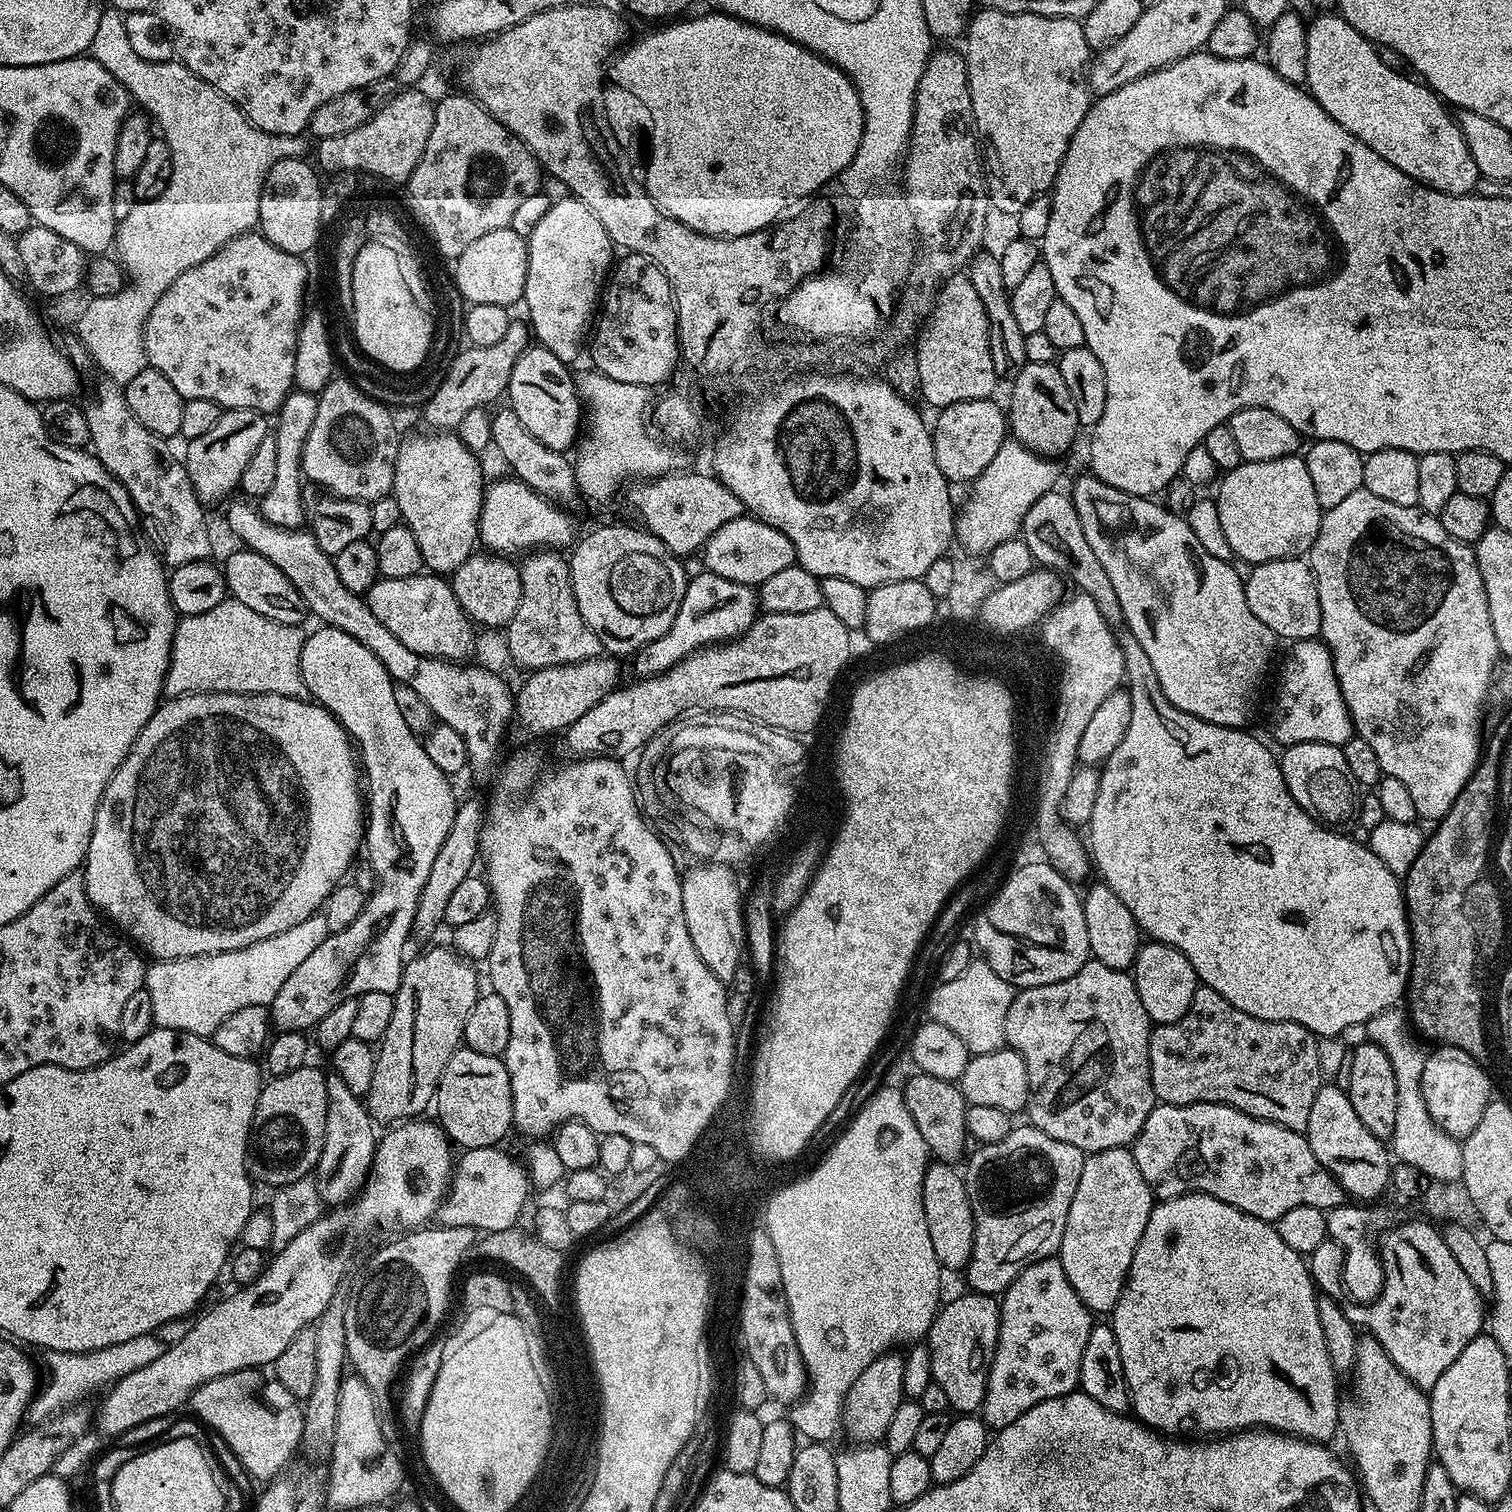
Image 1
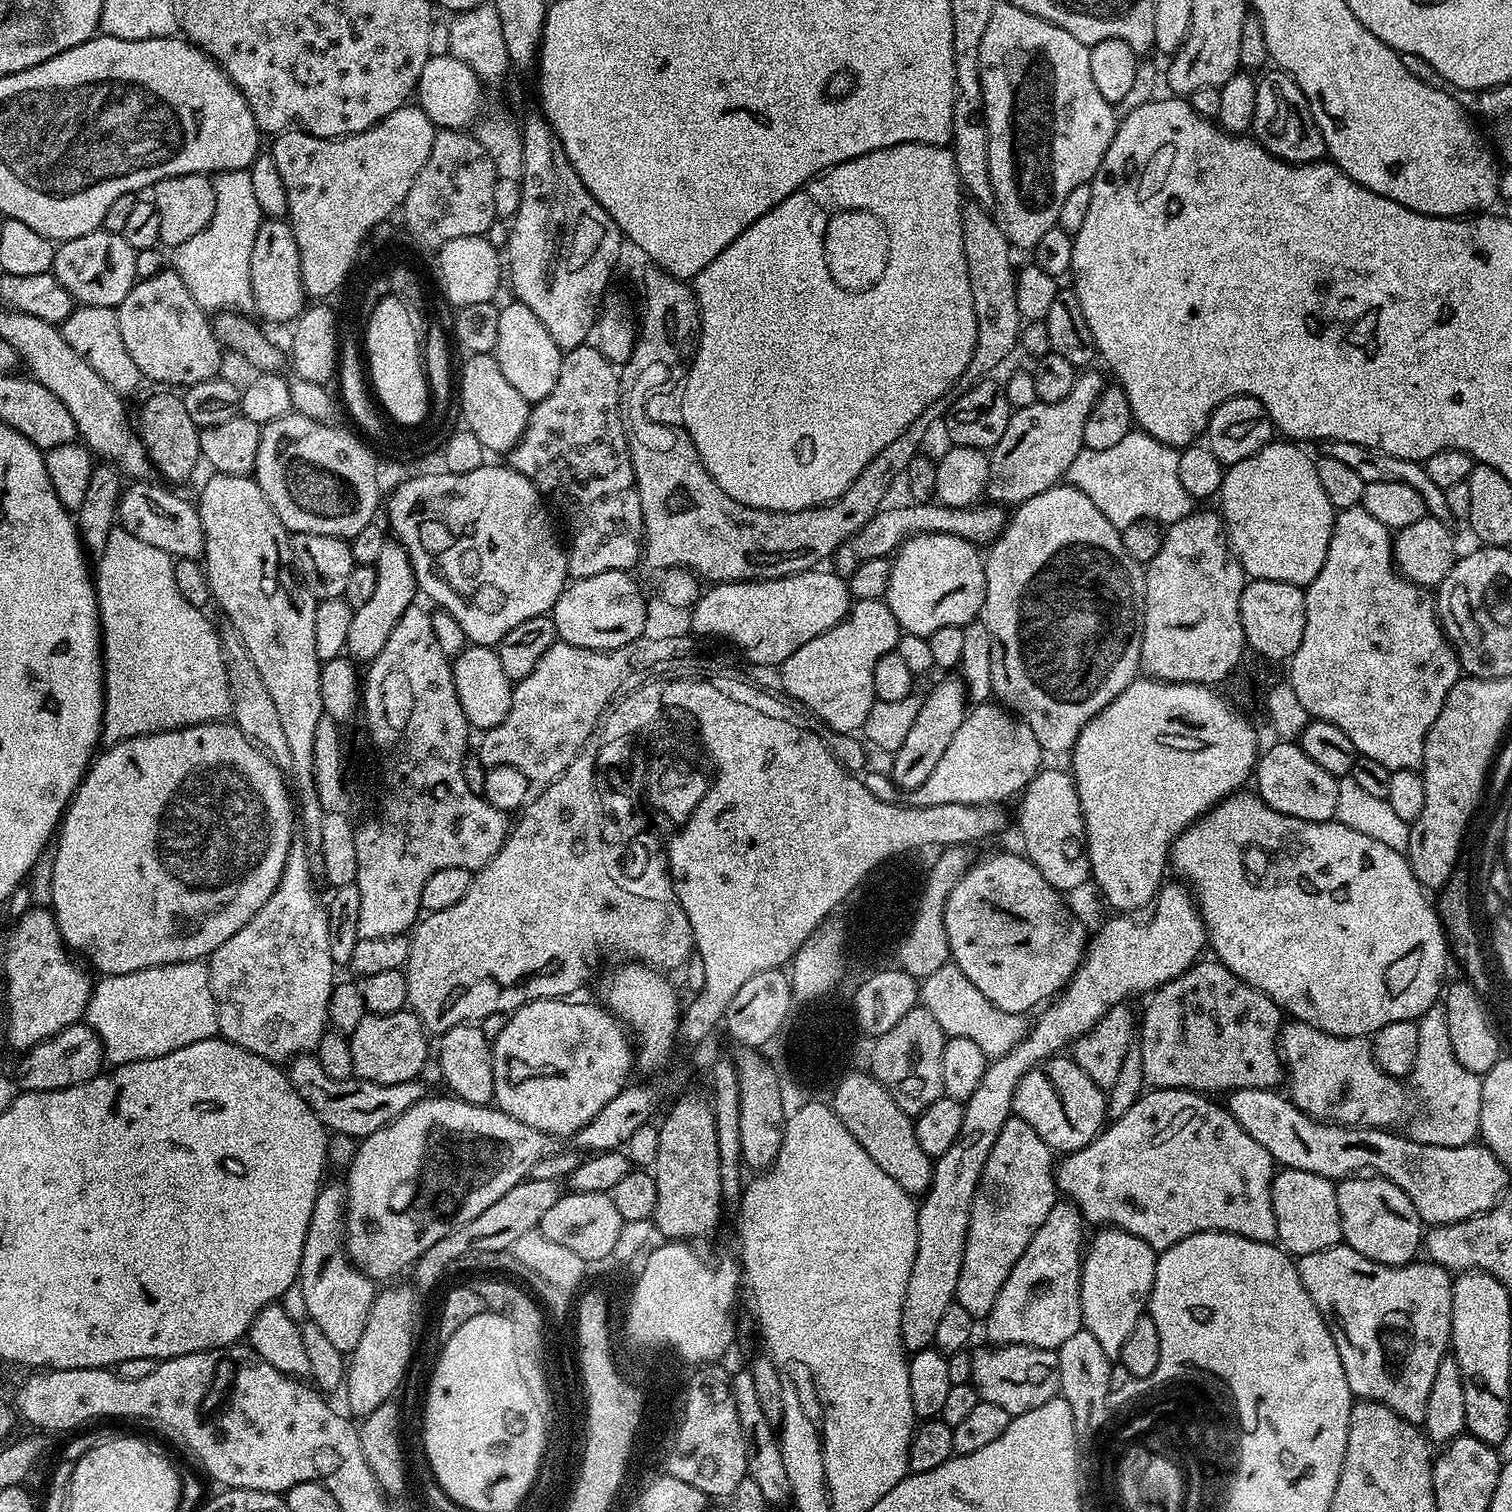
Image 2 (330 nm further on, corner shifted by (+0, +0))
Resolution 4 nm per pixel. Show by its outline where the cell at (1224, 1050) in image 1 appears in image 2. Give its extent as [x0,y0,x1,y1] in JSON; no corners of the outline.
[1138,959,1286,1094]

